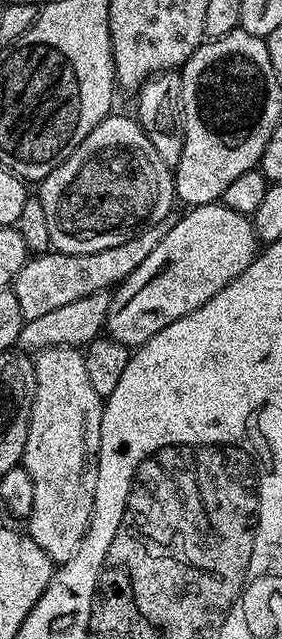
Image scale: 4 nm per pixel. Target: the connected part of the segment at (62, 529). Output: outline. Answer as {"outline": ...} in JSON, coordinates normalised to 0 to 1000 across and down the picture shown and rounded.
{"outline":[[[223,538],[199,545],[156,545],[121,559],[121,565],[124,621],[110,631],[103,673],[74,721],[74,731],[117,751],[117,798],[92,809],[89,831],[117,842],[117,848],[131,848],[131,854],[145,854],[145,861],[160,861],[160,867],[174,867],[181,878],[213,884],[259,873],[323,820],[351,734],[351,674],[369,628],[316,598],[301,560],[284,546],[234,545]]]}

